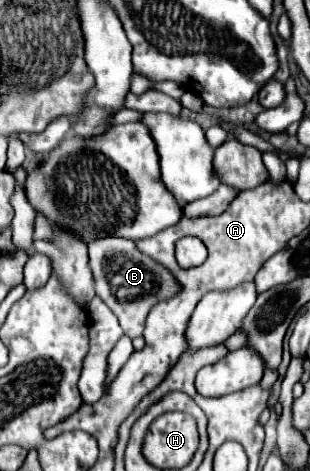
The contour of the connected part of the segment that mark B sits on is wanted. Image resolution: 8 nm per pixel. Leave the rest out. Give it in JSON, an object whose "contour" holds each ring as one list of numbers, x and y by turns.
{"contour":[[104,238,104,240,88,244,88,254,90,254,90,268,94,274,96,294,116,314,126,336,130,338,142,336,144,322,152,304,156,304,156,300,162,300,162,298,166,300,166,296,176,292,176,280,172,280,166,268,160,268,160,264,156,264,154,260,148,260,148,256,140,256,132,240]]}

